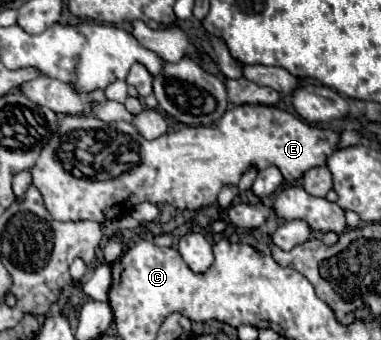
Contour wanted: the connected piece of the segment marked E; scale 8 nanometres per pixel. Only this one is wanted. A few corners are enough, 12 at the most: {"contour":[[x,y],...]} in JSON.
{"contour":[[270,105],[142,139],[66,115],[30,169],[58,221],[288,183],[338,135]]}

